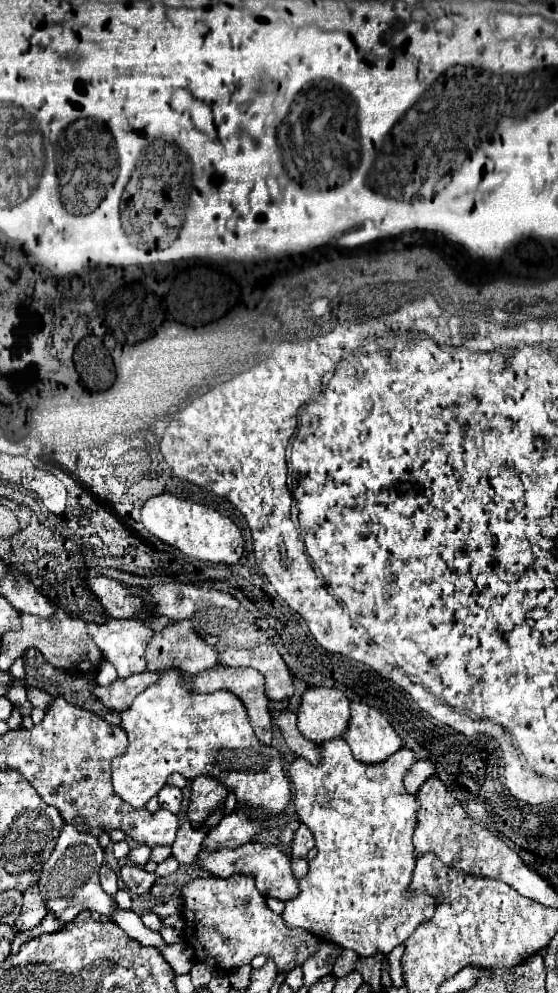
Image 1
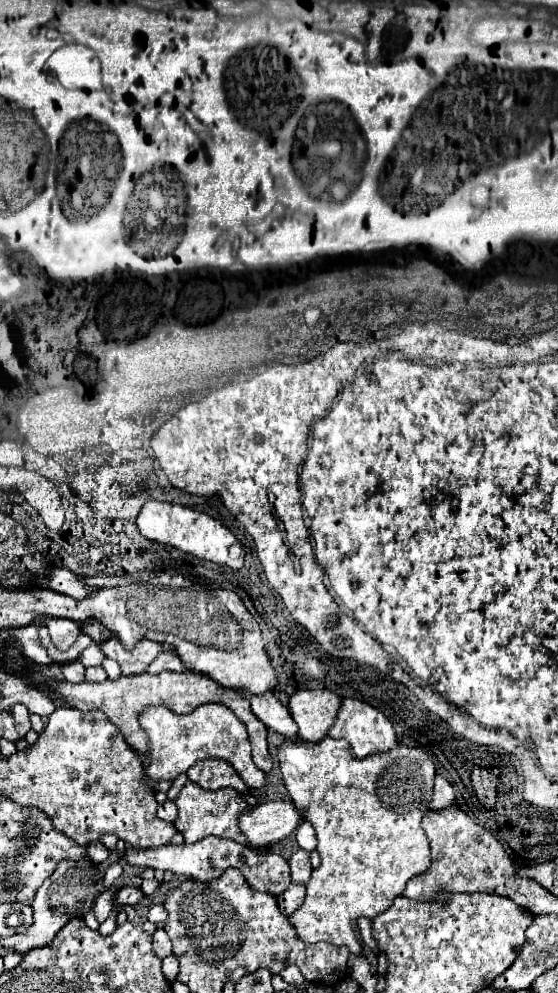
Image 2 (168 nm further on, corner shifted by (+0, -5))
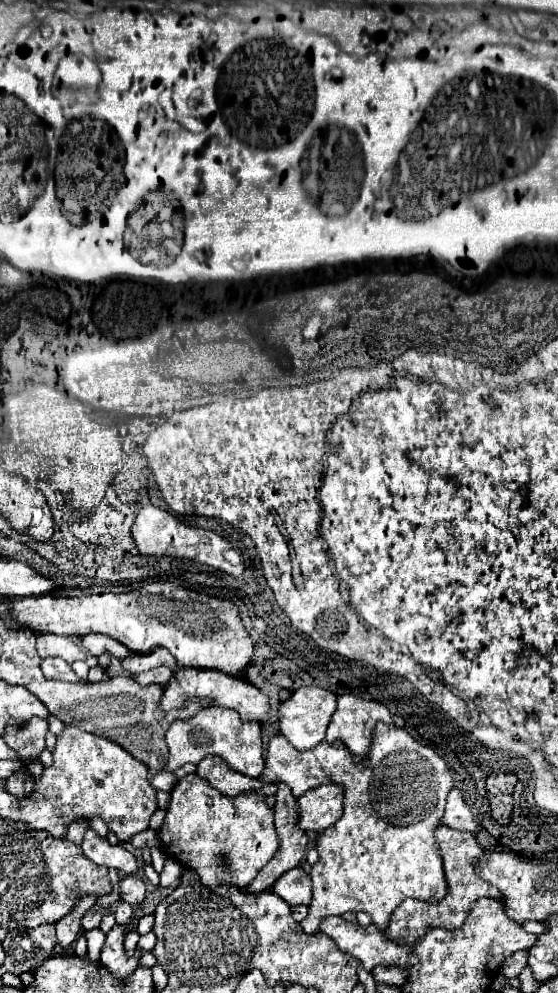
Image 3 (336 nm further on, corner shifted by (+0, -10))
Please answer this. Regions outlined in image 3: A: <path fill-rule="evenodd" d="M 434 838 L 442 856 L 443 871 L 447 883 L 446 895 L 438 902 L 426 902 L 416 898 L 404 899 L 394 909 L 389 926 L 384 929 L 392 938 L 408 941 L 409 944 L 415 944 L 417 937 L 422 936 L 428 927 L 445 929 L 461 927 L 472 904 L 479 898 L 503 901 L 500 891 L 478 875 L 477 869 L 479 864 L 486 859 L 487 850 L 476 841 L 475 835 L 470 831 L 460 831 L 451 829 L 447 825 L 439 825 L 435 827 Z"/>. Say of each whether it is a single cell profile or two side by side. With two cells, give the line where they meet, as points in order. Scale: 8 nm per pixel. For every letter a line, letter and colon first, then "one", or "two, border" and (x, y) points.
A: one

